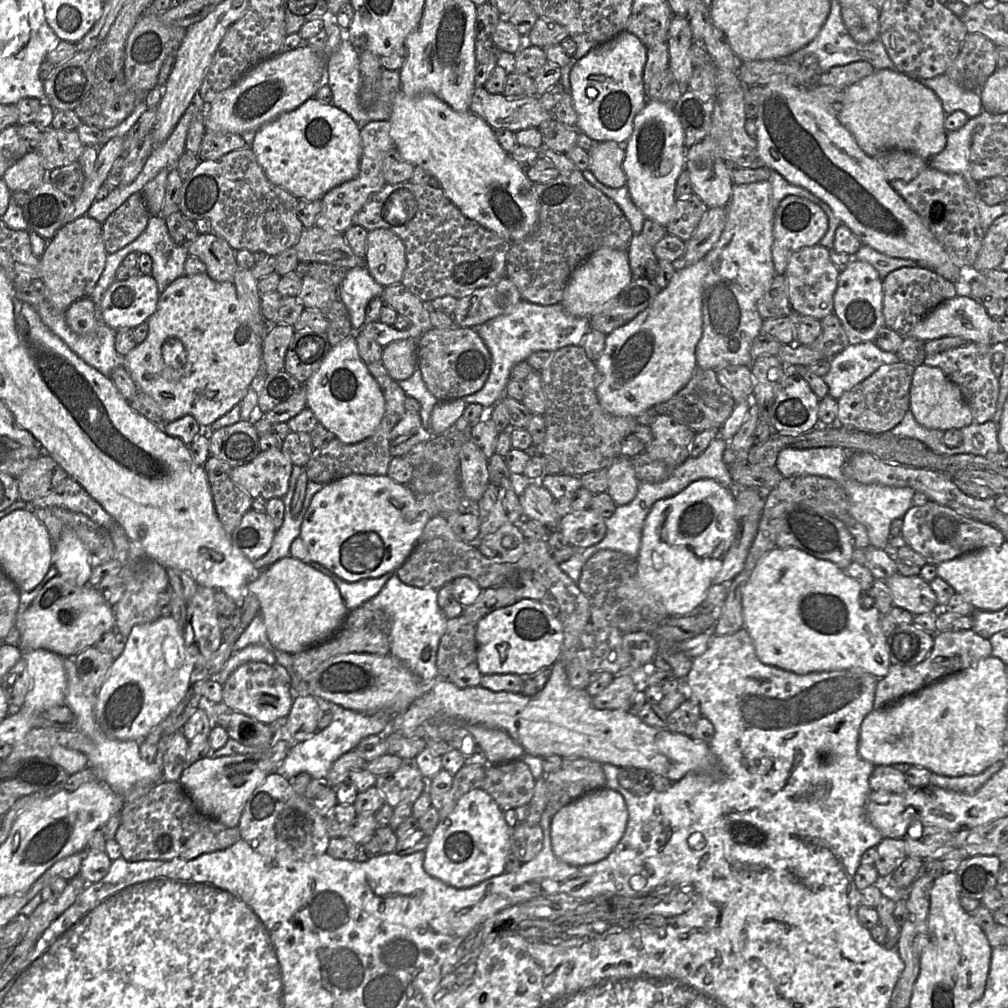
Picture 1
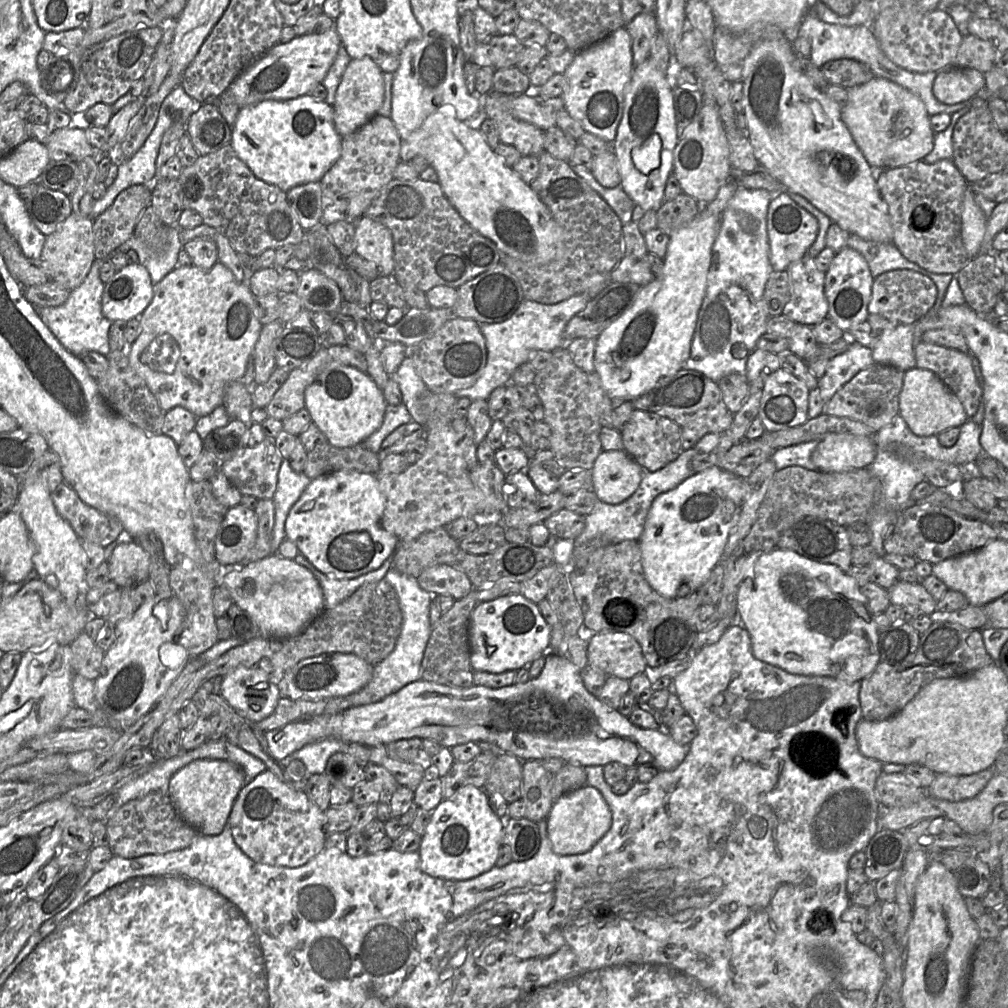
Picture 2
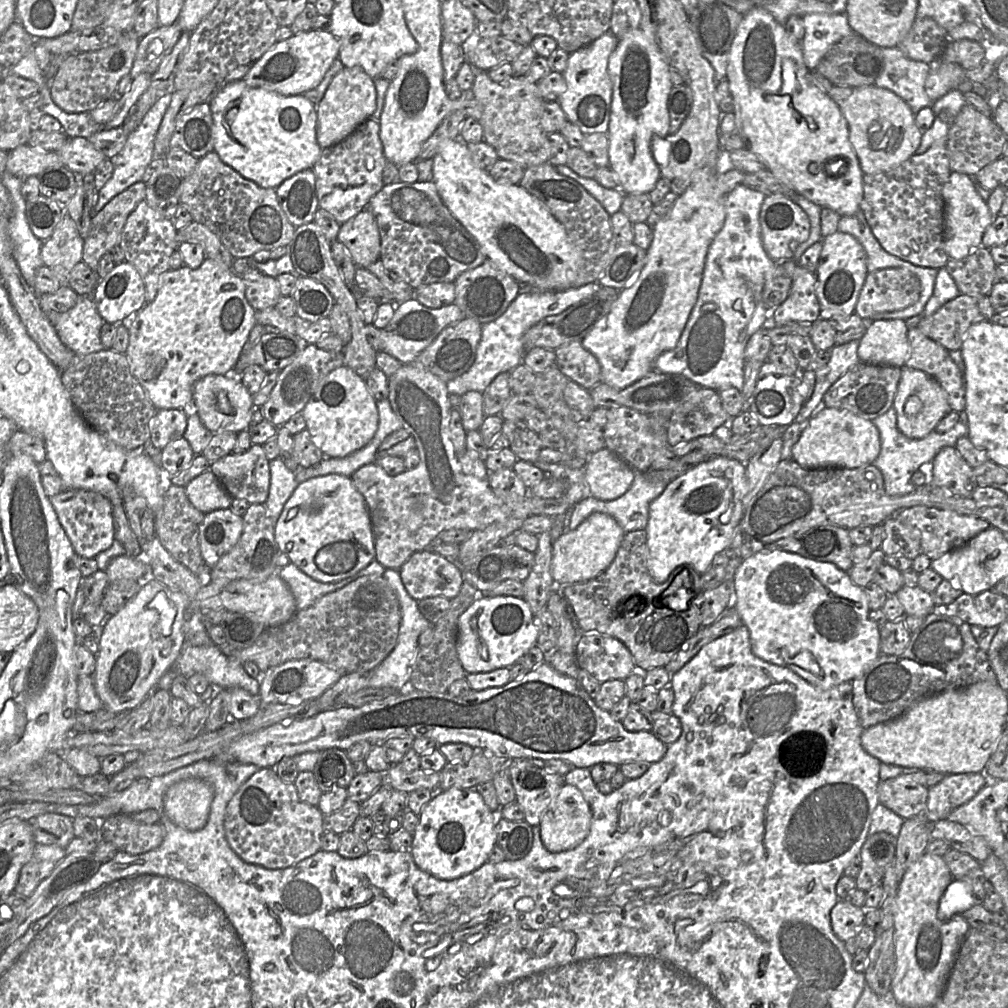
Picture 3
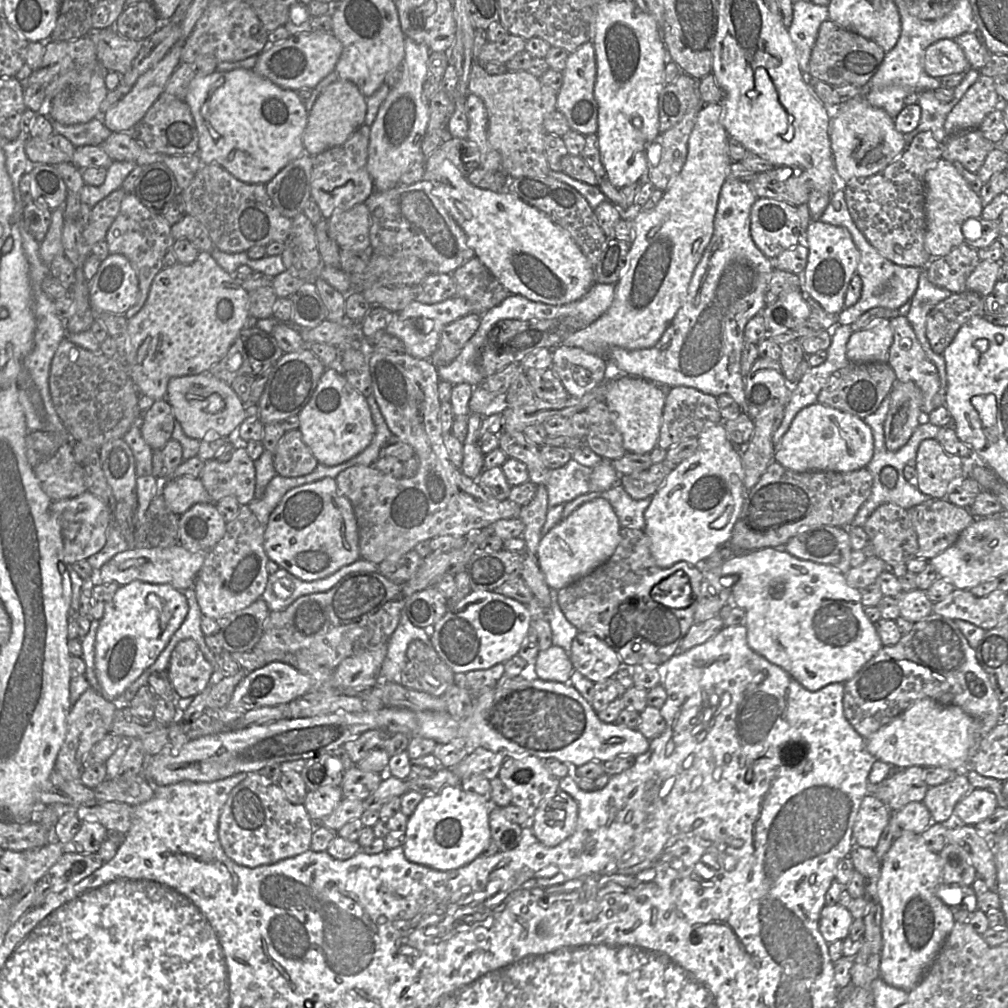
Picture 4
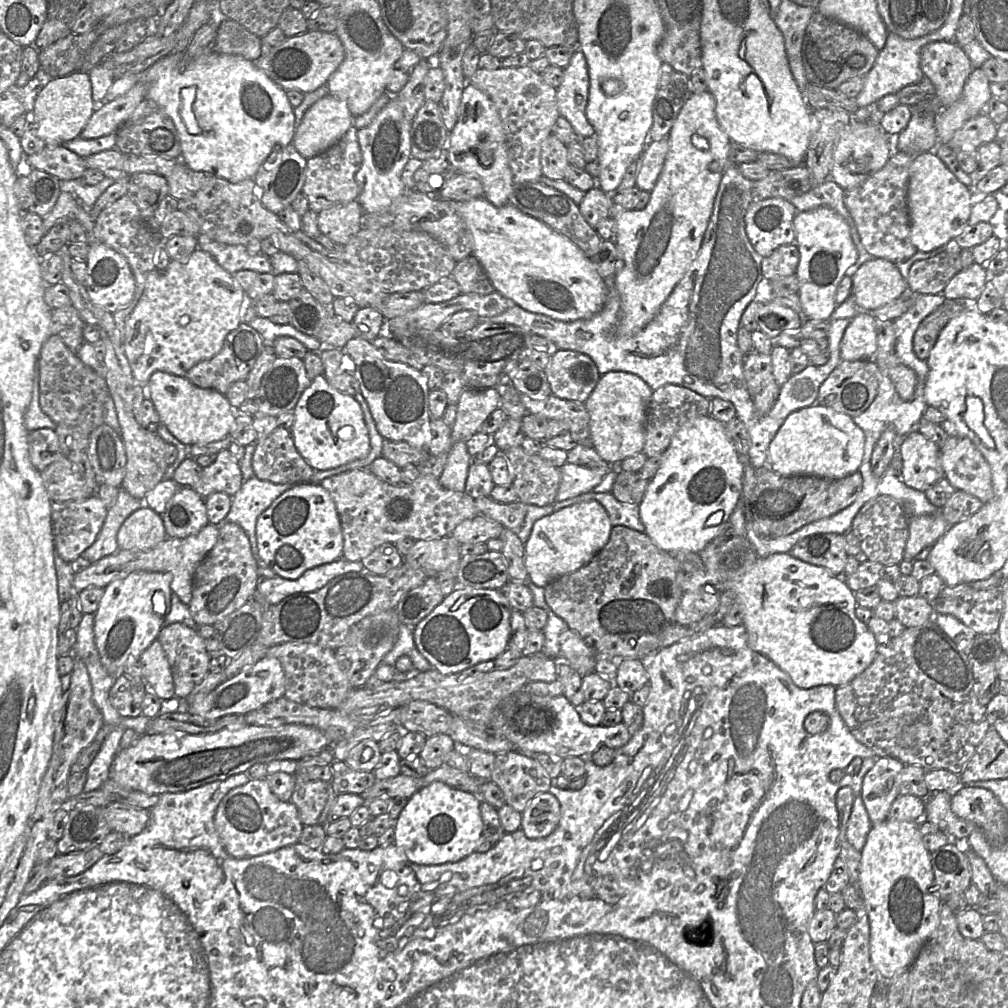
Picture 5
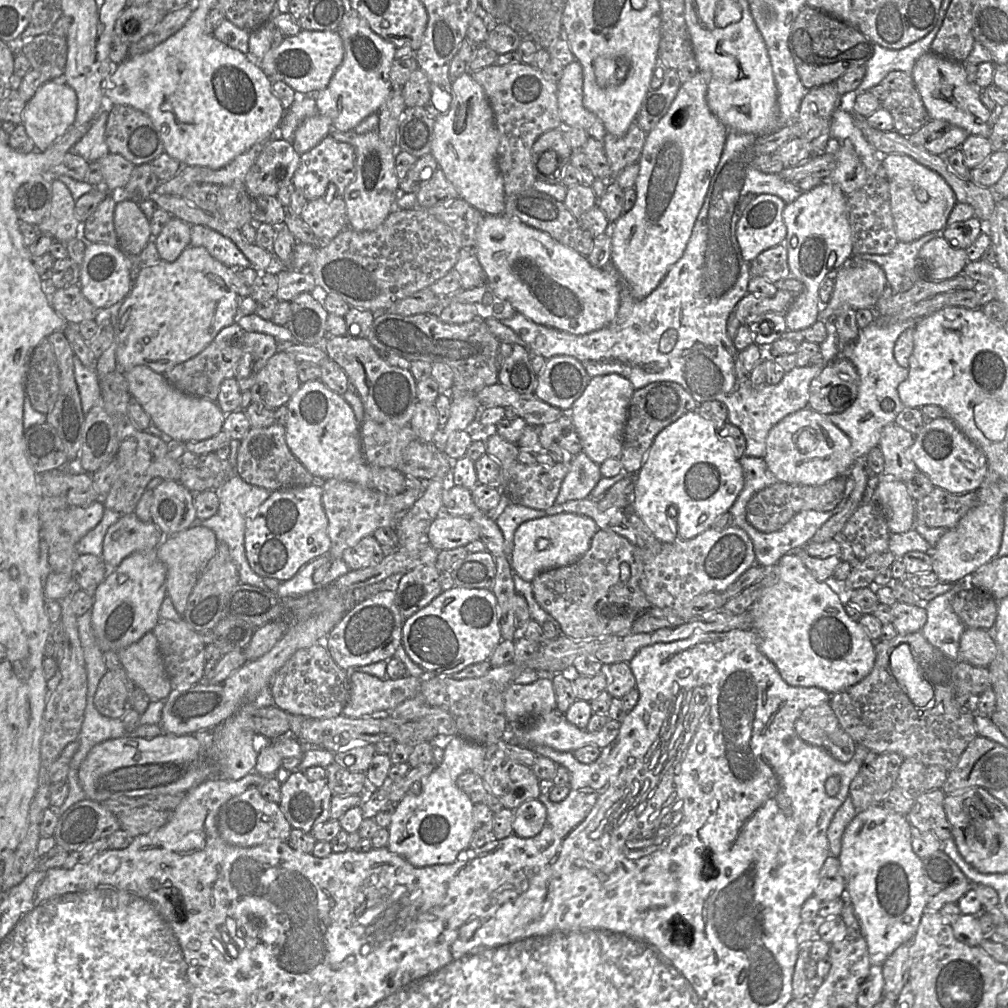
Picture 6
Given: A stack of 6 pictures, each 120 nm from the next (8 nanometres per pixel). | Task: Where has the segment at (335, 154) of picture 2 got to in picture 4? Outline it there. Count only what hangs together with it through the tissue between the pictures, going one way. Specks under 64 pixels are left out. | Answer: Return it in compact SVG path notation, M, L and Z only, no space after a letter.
M254 70L215 71L194 79L185 96L199 135L198 156L202 164L217 164L246 184L266 185L291 161L308 155L303 146L303 133L308 112L293 90L283 89L256 74Z

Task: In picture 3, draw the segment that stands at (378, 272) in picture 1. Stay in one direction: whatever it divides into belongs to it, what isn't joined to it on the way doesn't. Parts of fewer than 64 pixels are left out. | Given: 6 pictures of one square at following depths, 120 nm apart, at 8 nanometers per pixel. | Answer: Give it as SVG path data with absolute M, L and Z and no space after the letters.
M368 207L341 224L337 240L345 246L357 267L367 268L380 258L380 234Z

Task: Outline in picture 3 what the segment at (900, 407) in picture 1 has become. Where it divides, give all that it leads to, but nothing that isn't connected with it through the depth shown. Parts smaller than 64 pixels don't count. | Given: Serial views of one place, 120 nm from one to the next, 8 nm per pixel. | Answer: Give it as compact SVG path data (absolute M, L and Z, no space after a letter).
M859 362L842 375L825 393L823 405L846 410L873 421L893 407L893 401L902 375L902 368Z

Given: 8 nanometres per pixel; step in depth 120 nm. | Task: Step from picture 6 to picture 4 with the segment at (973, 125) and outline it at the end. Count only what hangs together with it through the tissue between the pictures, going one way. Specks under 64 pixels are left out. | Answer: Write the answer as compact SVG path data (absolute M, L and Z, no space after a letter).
M941 39L927 47L924 70L933 78L963 73L969 64L961 47L953 39Z

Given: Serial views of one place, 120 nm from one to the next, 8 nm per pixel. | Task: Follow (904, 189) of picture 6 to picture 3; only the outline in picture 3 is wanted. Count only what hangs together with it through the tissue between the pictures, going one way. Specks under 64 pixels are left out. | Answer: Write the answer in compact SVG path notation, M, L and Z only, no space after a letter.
M952 171L942 189L944 200L944 245L950 259L959 260L980 247L982 236L994 217L987 203L975 191L973 179L964 173Z

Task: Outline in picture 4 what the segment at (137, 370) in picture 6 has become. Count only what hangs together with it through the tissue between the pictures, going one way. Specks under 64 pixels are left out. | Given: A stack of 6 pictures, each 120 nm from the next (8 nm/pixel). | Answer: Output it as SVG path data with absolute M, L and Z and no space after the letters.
M209 372L195 376L172 378L168 382L165 399L172 407L176 421L190 438L203 440L208 436L228 437L245 420L245 404L231 385L214 377Z

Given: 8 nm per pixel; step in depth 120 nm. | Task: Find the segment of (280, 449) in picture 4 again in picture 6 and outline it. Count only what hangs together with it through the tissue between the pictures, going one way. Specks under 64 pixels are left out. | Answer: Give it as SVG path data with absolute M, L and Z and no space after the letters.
M273 424L266 428L251 428L240 440L236 473L245 482L271 492L310 486L314 476L293 455L287 446L284 426Z

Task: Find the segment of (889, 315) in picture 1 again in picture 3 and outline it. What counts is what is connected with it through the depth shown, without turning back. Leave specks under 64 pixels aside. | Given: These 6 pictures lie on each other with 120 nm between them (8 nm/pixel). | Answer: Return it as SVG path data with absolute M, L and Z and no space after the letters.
M884 268L868 273L860 291L855 313L870 320L882 312L904 309L920 297L919 278L904 268Z

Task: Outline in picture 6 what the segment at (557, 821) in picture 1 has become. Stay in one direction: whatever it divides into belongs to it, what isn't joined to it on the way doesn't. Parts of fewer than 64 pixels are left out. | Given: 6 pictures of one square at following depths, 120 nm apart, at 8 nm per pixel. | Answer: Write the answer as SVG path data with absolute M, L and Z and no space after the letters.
M528 800L514 810L513 834L520 838L532 838L542 831L546 818L547 811L540 800Z

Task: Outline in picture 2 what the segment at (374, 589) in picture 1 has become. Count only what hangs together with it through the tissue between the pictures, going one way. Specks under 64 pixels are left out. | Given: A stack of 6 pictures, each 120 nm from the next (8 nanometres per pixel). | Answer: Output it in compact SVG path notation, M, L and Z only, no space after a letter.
M298 554L294 560L296 563L306 567L317 578L323 591L325 609L333 608L338 605L352 595L359 587L382 580L386 573L393 567L389 559L377 570L357 578L339 580L328 577L317 570L315 566L313 566L309 560L301 554Z

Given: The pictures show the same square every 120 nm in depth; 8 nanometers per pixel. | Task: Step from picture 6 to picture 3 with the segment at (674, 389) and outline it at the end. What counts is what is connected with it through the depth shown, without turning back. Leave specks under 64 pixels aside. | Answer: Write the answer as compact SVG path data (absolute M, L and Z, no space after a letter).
M701 388L691 393L668 419L667 443L673 447L700 436L713 435L718 427L729 421L719 392Z

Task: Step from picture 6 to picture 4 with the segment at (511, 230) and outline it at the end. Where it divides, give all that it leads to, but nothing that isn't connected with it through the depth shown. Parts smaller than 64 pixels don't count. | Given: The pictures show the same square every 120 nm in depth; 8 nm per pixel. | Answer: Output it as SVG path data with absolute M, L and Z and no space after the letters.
M449 160L430 173L436 195L462 228L468 246L512 295L560 306L582 298L594 283L591 264L571 235L544 212L526 204L507 189L501 192L472 185Z

